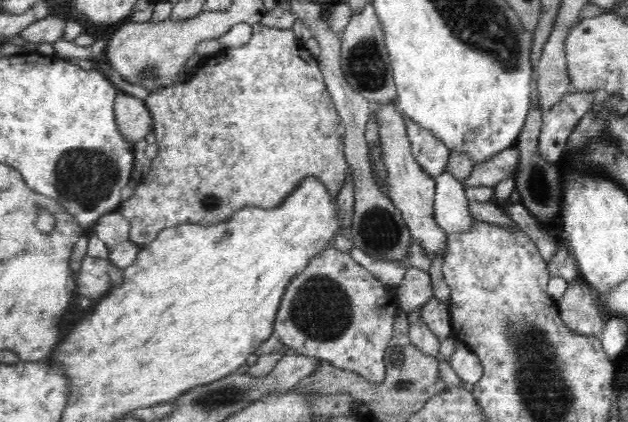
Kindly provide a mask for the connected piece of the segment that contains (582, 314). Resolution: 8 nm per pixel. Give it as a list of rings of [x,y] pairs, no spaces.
[[[582,278],[572,280],[557,308],[566,328],[578,335],[598,336],[610,316],[600,306],[600,297]]]

